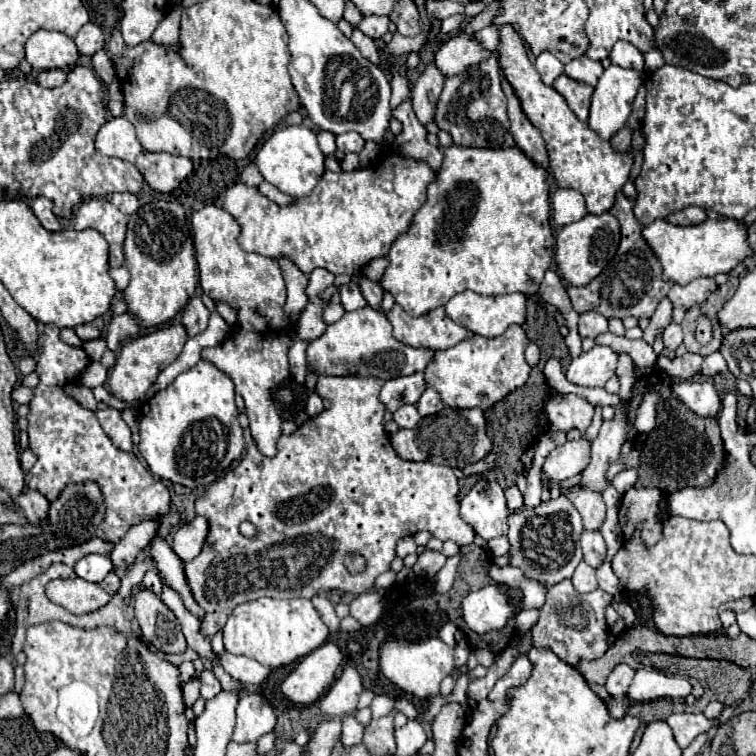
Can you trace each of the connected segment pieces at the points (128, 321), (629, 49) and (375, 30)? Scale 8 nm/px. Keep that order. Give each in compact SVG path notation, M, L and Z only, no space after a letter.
M129 311L121 313L121 315L115 315L109 323L109 329L107 329L105 341L107 343L107 349L111 351L117 351L121 341L129 339L129 337L135 337L139 333L139 319L135 315L131 315Z
M617 41L615 47L611 49L609 57L611 57L611 63L615 63L619 67L643 69L643 65L645 65L643 53L635 45L631 45L629 41Z
M369 15L365 17L365 21L359 23L359 29L371 39L383 37L389 29L389 17L387 15Z

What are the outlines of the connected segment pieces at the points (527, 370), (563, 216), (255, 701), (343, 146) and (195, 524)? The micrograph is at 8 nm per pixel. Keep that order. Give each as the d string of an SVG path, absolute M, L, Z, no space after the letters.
M519 325L509 327L499 337L481 337L473 335L473 339L465 339L455 347L439 351L425 369L425 379L429 387L439 391L441 401L449 407L457 409L473 409L481 407L483 411L493 407L505 395L523 387L531 375L531 365L525 361L525 345L529 339Z
M557 189L551 197L553 219L557 225L569 225L587 215L585 199L575 189Z
M245 693L239 697L237 705L237 725L233 731L233 741L249 743L257 741L261 735L273 731L277 723L277 713L261 693Z
M343 133L343 135L337 135L337 149L343 151L343 153L359 153L363 149L365 141L361 139L361 135L357 133Z
M195 517L193 521L181 525L175 535L173 535L173 551L175 555L187 563L187 561L193 561L199 553L201 553L201 547L203 547L203 541L205 541L205 535L207 535L207 519L201 519L201 517Z

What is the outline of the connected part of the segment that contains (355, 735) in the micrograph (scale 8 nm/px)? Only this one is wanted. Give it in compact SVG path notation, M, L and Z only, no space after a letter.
M347 715L347 717L343 719L343 733L341 733L341 741L343 741L343 743L341 743L341 745L343 745L345 749L349 749L349 747L359 745L361 739L363 739L363 727L355 721L353 715Z

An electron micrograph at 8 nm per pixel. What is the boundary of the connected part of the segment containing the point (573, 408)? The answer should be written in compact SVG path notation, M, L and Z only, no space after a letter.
M575 393L553 395L545 409L549 415L551 429L563 433L571 429L585 431L593 419L593 405Z

